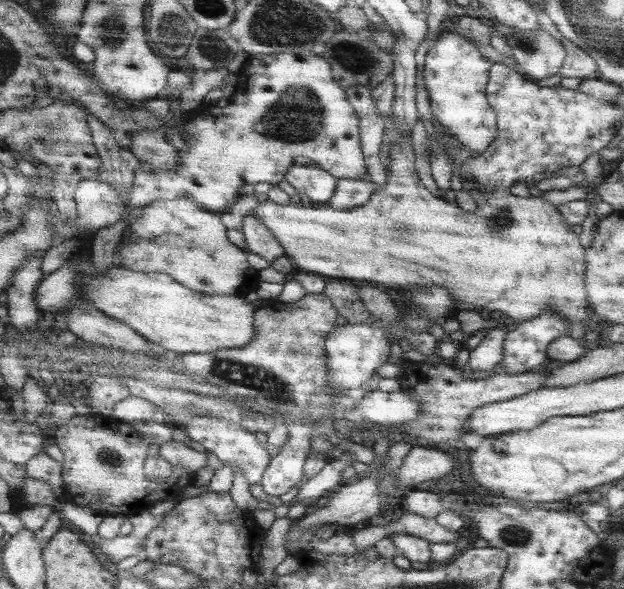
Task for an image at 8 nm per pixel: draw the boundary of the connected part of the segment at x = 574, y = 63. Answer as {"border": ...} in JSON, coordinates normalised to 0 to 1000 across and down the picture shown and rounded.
{"border":[[[899,63],[896,70],[899,70],[899,80],[905,83],[905,104],[896,117],[896,127],[899,131],[921,131],[931,138],[957,134],[957,107],[941,90],[934,90],[928,80],[912,73],[912,66]]]}

